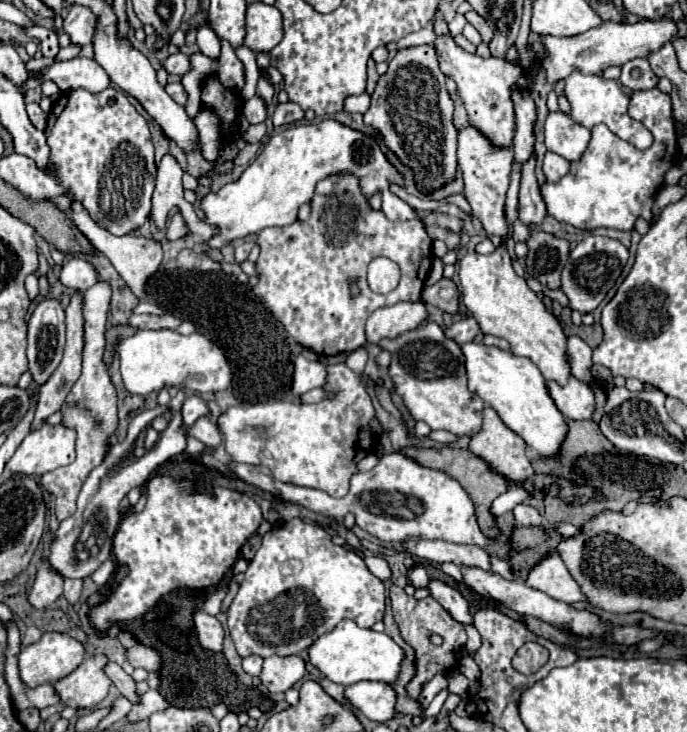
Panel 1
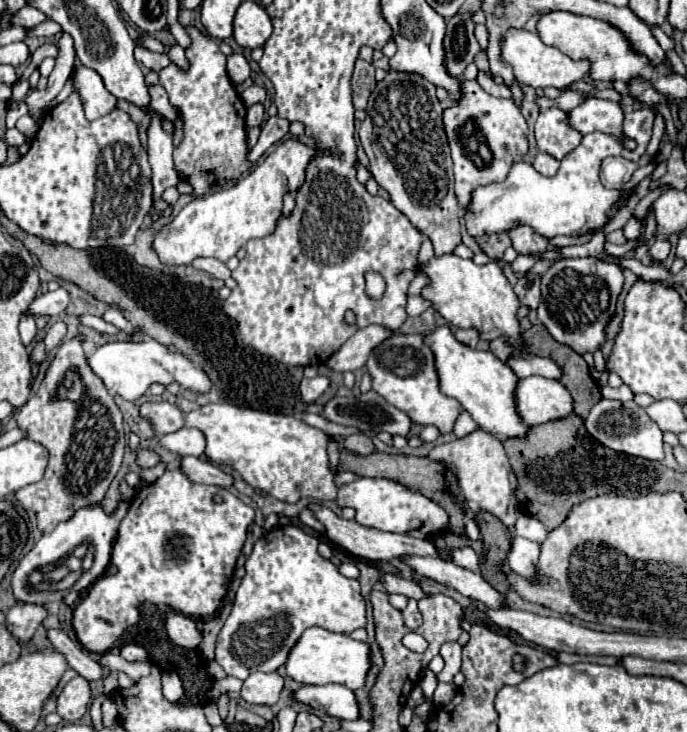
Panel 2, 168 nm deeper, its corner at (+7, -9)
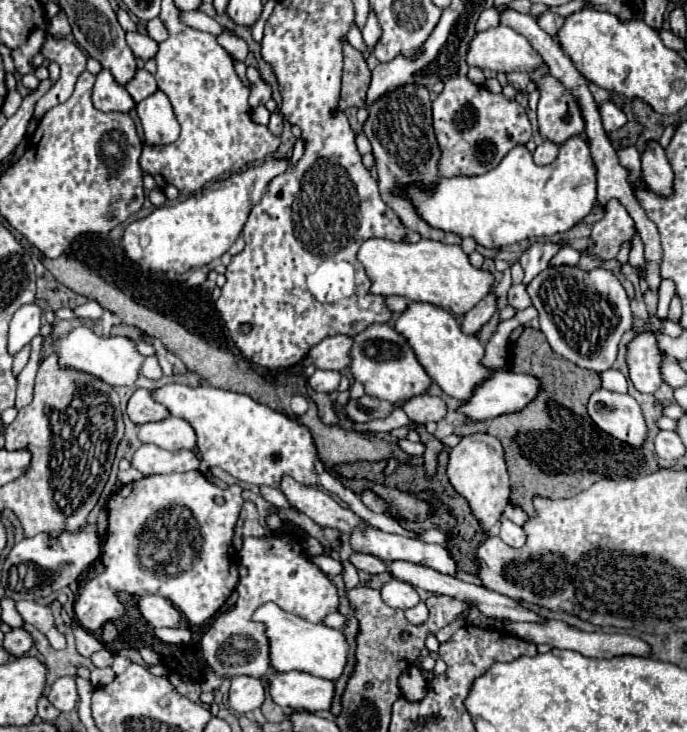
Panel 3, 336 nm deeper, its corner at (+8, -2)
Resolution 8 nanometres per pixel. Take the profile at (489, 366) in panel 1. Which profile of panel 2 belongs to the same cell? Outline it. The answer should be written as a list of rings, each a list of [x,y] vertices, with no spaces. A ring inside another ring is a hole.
[[[447,325],[425,333],[423,341],[435,355],[435,369],[439,375],[441,391],[447,397],[457,399],[483,431],[495,435],[497,439],[525,437],[529,427],[519,419],[513,395],[517,377],[503,361],[499,361],[491,351],[479,351],[459,343]]]

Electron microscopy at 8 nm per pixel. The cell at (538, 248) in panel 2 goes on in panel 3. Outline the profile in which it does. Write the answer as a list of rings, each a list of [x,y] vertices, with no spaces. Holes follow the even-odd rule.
[[[532,242],[520,256],[520,264],[526,272],[524,284],[530,284],[530,280],[540,274],[544,268],[550,266],[550,260],[558,254],[562,244],[558,242]]]

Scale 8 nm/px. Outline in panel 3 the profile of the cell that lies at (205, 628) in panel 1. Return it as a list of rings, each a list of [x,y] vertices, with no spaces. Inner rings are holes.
[[[142,596],[138,598],[138,608],[142,612],[142,616],[154,626],[154,628],[176,628],[182,622],[180,612],[172,606],[170,600],[162,598],[162,596]]]

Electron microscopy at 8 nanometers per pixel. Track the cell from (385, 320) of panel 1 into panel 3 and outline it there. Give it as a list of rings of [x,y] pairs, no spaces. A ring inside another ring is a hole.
[[[346,334],[328,336],[306,354],[302,364],[304,366],[314,364],[316,368],[324,368],[324,370],[344,370],[352,360],[350,358],[352,342],[354,338]]]

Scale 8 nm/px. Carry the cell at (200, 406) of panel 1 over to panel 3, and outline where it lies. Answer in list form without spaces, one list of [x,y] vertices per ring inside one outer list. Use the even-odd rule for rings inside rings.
[[[138,388],[128,402],[128,416],[136,424],[146,424],[146,422],[160,422],[168,418],[170,412],[166,410],[166,406],[162,406],[152,398],[150,390]]]

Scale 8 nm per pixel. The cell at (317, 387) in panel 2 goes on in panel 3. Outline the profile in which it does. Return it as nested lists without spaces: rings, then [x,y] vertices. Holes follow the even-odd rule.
[[[318,368],[310,378],[308,378],[308,384],[314,392],[332,392],[338,388],[338,382],[340,382],[340,372],[336,370],[322,370]]]

